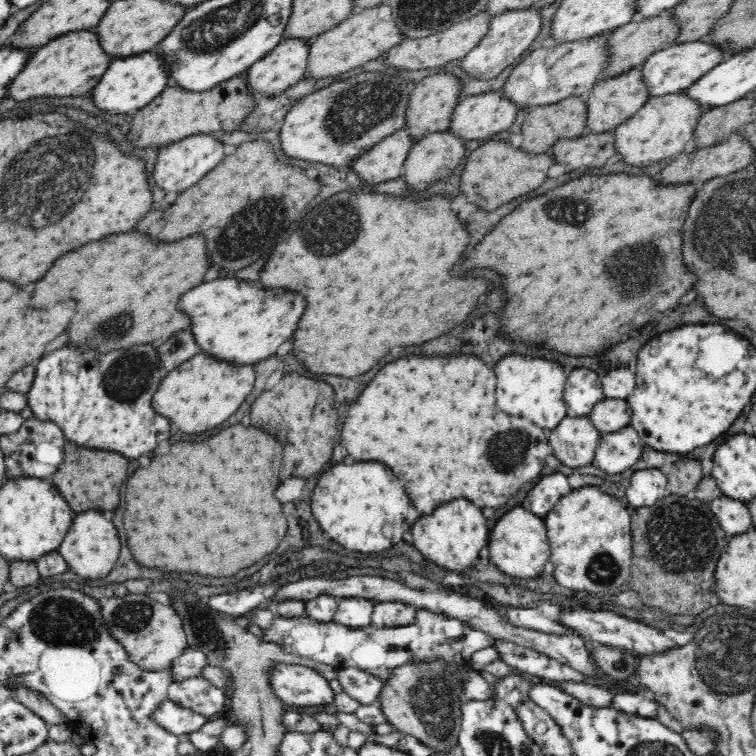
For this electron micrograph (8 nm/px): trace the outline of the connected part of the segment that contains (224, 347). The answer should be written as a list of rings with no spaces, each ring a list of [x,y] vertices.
[[[218,278],[192,288],[180,298],[180,308],[192,318],[192,332],[204,352],[236,364],[254,364],[276,354],[278,346],[294,336],[306,302],[300,294],[262,290],[244,280]]]

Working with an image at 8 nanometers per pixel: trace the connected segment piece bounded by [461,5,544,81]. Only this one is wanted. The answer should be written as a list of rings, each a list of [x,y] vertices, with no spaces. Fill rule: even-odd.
[[[537,5],[526,6],[522,9],[508,10],[500,15],[493,15],[489,31],[482,41],[478,43],[463,59],[461,66],[466,73],[474,78],[493,80],[504,68],[508,68],[513,62],[518,62],[525,56],[528,46],[540,36],[544,23],[540,7]]]

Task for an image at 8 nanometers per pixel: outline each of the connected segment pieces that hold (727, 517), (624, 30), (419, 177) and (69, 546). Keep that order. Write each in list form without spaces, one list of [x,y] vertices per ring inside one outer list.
[[[722,496],[722,498],[712,500],[710,508],[716,514],[716,520],[724,528],[724,532],[730,536],[746,532],[748,528],[752,528],[752,518],[750,518],[750,512],[744,506],[744,502]]]
[[[668,10],[664,14],[651,18],[637,17],[632,22],[607,32],[611,61],[607,66],[608,70],[604,70],[604,74],[600,76],[599,80],[623,74],[634,67],[641,67],[647,61],[647,58],[655,52],[676,45],[678,36],[680,36],[679,23],[680,21],[676,19],[676,16],[673,16],[671,11]]]
[[[451,130],[427,134],[408,153],[404,173],[412,190],[424,190],[434,180],[444,180],[464,158],[465,140]]]
[[[88,510],[76,513],[72,520],[70,530],[66,534],[64,541],[60,543],[57,552],[65,559],[70,570],[76,572],[82,578],[92,578],[92,580],[105,580],[108,572],[114,568],[120,552],[120,538],[116,526],[104,518],[104,514],[96,510]]]

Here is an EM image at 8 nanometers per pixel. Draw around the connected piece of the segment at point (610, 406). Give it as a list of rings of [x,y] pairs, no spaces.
[[[604,398],[596,402],[587,415],[590,422],[603,434],[611,433],[630,424],[630,412],[627,399]]]

